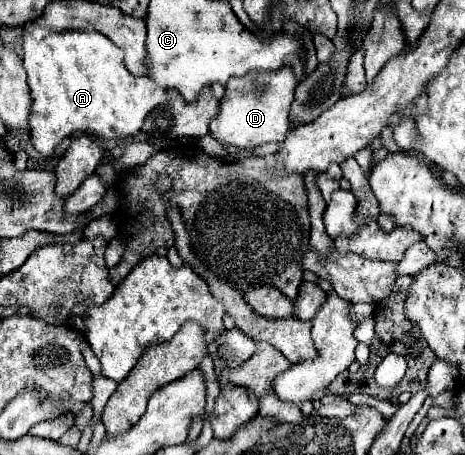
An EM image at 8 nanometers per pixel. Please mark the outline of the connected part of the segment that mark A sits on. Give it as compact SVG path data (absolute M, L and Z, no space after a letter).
M67 30L67 32L59 32L59 34L55 32L55 34L49 34L49 36L41 38L41 40L35 40L33 36L27 36L25 42L23 42L23 52L25 52L25 56L23 56L23 68L25 68L25 72L27 72L27 84L29 84L29 90L31 90L31 114L29 114L31 144L33 144L33 148L35 148L41 156L51 156L53 150L55 150L55 146L57 146L65 136L71 136L71 134L75 134L75 132L95 134L95 136L101 136L101 138L105 138L105 140L123 140L123 138L127 138L127 136L133 136L133 134L137 134L137 132L141 130L141 126L143 126L147 114L149 114L155 106L159 106L161 102L167 102L167 100L169 100L167 90L163 90L163 88L151 84L151 80L149 80L147 76L135 76L135 74L131 74L131 72L125 68L125 62L123 62L125 52L123 52L119 46L115 46L109 38L105 38L103 34L99 34L99 32L95 32L95 30Z

